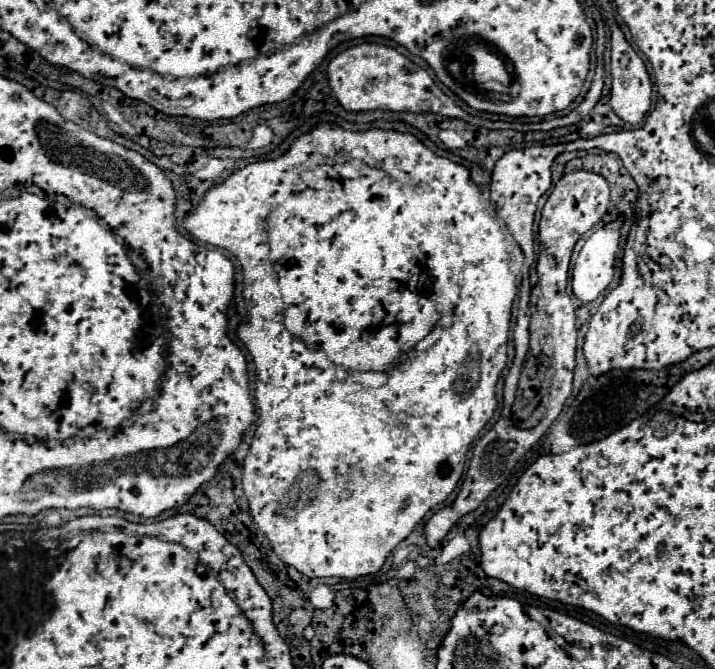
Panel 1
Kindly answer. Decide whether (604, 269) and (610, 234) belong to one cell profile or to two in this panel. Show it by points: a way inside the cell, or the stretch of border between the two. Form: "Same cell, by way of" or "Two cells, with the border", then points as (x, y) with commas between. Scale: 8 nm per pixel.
Same cell, by way of (598, 267)

